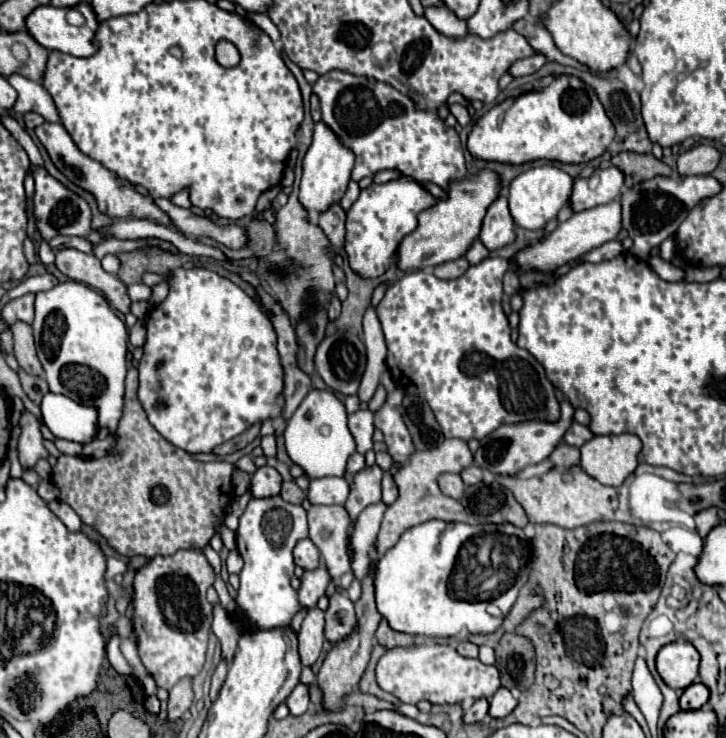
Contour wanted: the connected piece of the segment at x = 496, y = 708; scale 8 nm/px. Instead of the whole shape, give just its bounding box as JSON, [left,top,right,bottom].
[489,687,517,717]

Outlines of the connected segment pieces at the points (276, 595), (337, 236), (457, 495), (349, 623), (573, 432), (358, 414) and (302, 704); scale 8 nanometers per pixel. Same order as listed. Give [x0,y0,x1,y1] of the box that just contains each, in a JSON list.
[[237,495,307,629],[317,203,345,251],[437,473,465,499],[325,593,355,643],[565,421,595,447],[349,411,373,453],[285,683,309,715]]

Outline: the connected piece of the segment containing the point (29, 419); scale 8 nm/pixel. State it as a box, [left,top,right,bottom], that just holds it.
[21,413,47,469]

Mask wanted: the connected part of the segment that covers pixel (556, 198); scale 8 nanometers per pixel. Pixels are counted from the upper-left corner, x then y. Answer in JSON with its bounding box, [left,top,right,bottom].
[509,165,573,229]

